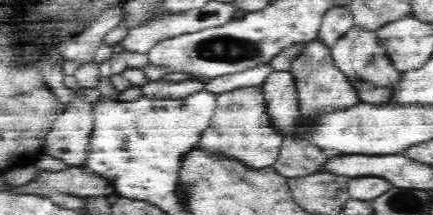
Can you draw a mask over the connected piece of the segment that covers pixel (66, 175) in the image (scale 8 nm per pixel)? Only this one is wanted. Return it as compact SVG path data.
M67 168L61 172L47 174L45 188L41 194L49 194L51 190L71 192L75 196L111 196L115 194L115 186L109 178L103 178L89 168Z

